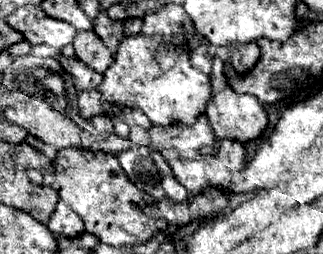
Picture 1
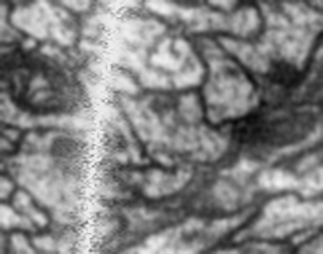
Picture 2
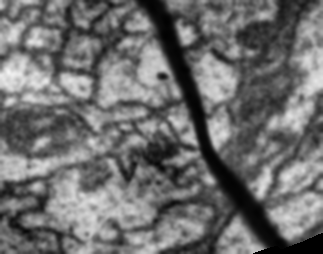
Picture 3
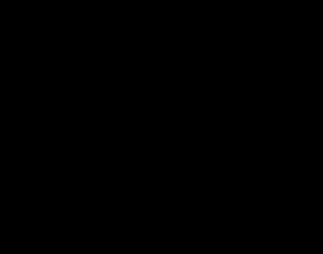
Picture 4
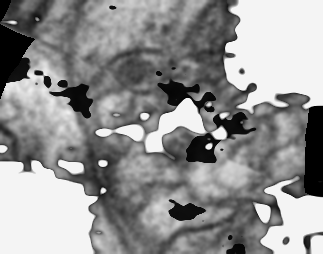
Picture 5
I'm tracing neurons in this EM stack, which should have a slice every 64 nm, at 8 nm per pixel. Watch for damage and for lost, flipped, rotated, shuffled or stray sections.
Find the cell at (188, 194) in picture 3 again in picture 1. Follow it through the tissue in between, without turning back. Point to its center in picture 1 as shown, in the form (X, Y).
(92, 184)

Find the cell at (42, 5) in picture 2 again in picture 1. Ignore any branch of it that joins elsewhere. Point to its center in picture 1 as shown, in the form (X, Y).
(38, 28)

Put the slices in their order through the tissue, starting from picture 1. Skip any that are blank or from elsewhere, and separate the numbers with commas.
1, 5, 3, 2

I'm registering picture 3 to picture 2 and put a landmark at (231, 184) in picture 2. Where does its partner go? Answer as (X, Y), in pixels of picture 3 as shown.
(237, 163)

